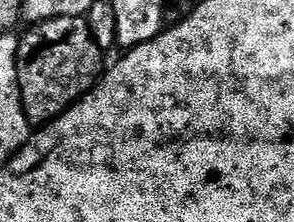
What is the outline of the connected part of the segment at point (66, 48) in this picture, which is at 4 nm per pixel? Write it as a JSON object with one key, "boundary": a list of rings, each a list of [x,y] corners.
{"boundary":[[[85,16],[43,20],[18,42],[18,89],[26,120],[32,126],[49,124],[79,98],[93,90],[102,78],[103,49],[96,46]]]}

